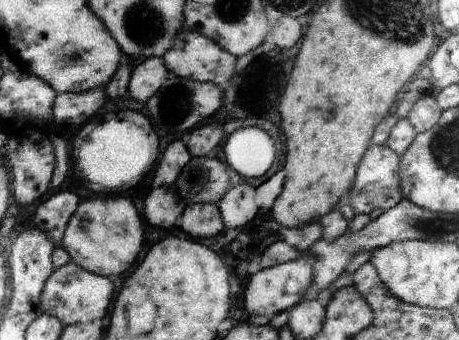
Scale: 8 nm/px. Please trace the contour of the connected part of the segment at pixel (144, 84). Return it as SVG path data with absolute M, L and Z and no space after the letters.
M146 59L142 65L138 65L132 73L130 81L130 95L136 101L148 101L156 91L162 89L162 83L170 77L170 69L164 63L166 59Z

